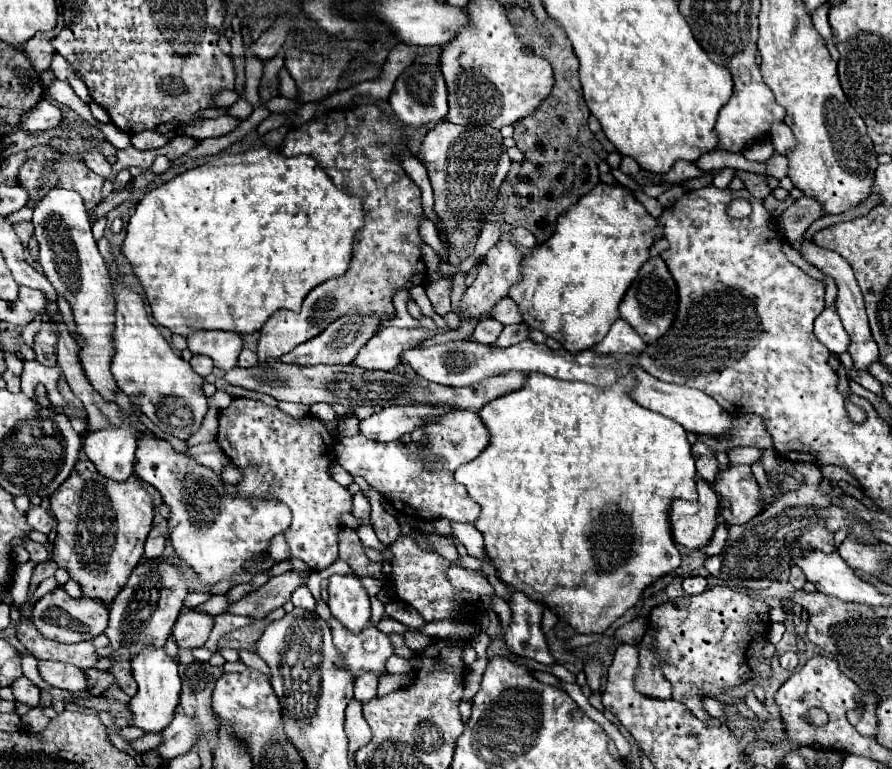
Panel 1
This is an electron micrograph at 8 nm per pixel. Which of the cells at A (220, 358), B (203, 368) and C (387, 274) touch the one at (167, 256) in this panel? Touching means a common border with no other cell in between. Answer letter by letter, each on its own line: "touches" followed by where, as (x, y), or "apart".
A: touches (217, 329)
B: apart
C: touches (353, 239)

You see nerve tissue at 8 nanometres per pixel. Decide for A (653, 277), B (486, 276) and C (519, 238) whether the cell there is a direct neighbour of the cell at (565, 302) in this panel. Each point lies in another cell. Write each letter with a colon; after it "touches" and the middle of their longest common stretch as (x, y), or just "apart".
A: touches (629, 286)
B: touches (520, 274)
C: touches (532, 248)

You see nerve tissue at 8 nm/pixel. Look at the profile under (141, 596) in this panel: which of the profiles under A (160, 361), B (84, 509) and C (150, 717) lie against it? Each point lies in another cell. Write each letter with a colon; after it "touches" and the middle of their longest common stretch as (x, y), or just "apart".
A: apart
B: touches (126, 583)
C: touches (131, 667)

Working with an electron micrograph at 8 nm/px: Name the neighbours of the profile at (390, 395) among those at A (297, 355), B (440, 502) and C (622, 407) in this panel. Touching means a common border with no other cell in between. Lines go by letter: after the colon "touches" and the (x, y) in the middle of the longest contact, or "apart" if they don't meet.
A: touches (315, 364)
B: touches (467, 409)
C: touches (504, 395)

